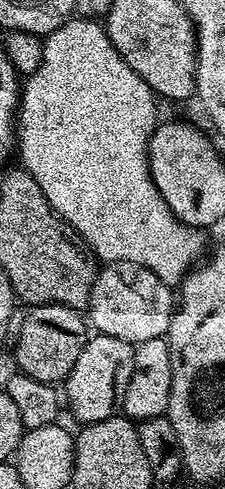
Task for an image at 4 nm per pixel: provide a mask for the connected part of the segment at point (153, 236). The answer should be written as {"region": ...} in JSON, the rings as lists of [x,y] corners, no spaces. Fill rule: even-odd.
{"region":[[[70,18],[43,41],[42,66],[26,77],[20,90],[16,129],[19,163],[42,186],[50,207],[84,239],[97,261],[134,262],[158,274],[162,282],[179,285],[205,255],[205,233],[183,224],[154,186],[148,165],[148,139],[158,123],[156,93],[126,66],[99,19]]]}

